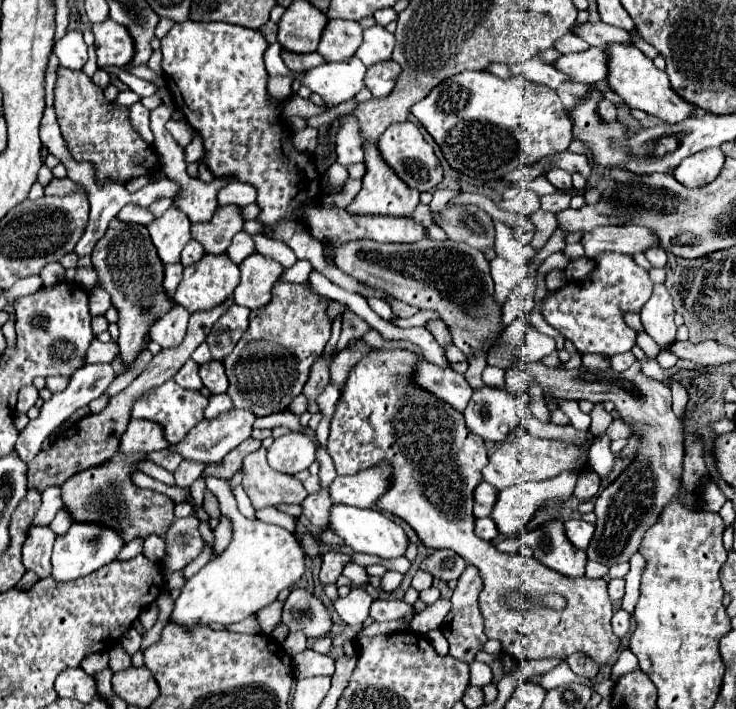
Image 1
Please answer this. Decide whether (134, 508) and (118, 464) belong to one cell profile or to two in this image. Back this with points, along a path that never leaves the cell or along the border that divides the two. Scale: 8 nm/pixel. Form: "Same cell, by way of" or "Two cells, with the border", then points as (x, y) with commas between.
Same cell, by way of (123, 486)

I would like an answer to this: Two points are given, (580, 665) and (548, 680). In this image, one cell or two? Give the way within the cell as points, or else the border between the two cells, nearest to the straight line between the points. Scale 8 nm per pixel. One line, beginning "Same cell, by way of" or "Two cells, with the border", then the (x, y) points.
Two cells, with the border (566, 662), (569, 664), (571, 671), (576, 676), (584, 678), (585, 681)

